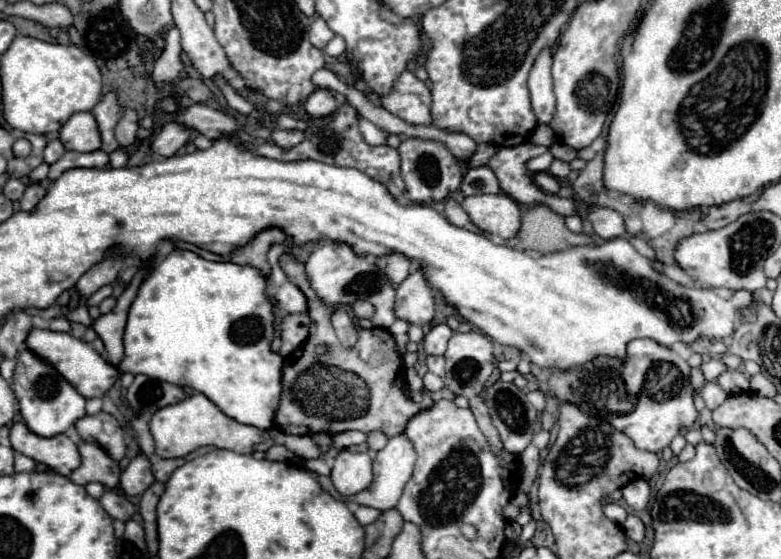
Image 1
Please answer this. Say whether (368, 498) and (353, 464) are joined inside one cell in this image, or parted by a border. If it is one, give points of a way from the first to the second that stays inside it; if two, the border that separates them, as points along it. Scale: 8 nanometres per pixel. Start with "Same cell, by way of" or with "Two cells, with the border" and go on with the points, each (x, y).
Two cells, with the border (329, 477), (333, 486), (343, 496), (361, 493), (368, 489), (374, 480), (373, 457)

